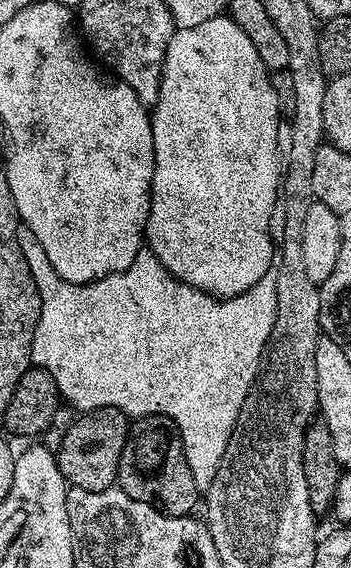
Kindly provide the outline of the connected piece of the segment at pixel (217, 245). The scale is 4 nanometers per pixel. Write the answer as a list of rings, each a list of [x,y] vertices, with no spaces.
[[[229,16],[204,20],[197,28],[175,29],[164,56],[160,92],[152,106],[152,140],[154,141],[154,175],[150,181],[150,215],[146,221],[145,245],[160,260],[172,277],[213,298],[231,298],[243,294],[260,276],[271,273],[276,262],[276,243],[269,236],[268,222],[273,205],[280,195],[280,151],[277,148],[277,130],[280,121],[278,97],[270,83],[271,71],[260,60],[260,52],[252,40]]]

